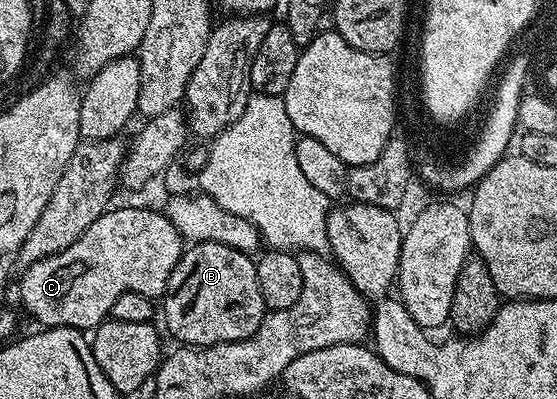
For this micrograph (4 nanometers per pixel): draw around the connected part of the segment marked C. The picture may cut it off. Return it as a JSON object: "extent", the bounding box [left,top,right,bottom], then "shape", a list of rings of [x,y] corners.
{"extent":[19,207,185,329],"shape":[[[117,207],[97,217],[69,249],[45,257],[22,272],[19,299],[40,328],[94,329],[110,316],[113,301],[121,293],[132,291],[158,300],[167,290],[169,277],[185,250],[183,236],[162,210]]]}

